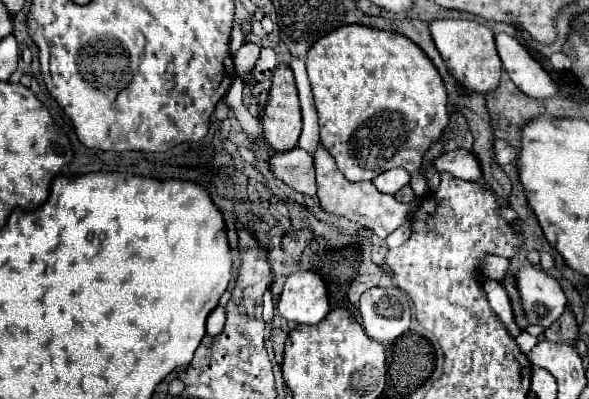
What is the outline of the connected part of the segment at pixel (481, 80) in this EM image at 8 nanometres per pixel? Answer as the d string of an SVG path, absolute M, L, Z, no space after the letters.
M441 18L429 22L429 30L445 66L449 68L449 74L457 80L465 94L489 94L497 90L501 78L501 60L495 50L493 32L485 24L469 18Z

